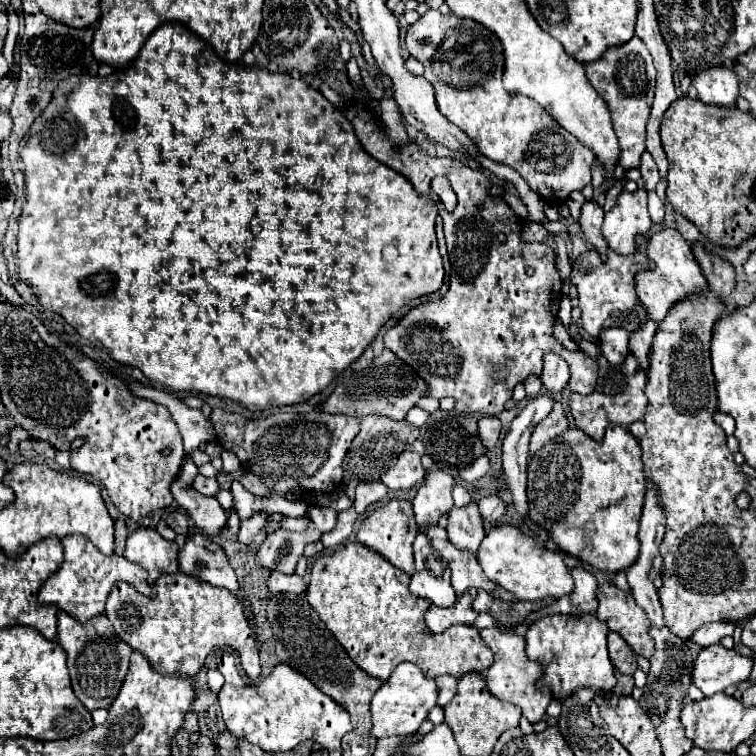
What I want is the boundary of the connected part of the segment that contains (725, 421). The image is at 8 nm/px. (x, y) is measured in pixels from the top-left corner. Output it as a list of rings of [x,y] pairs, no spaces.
[[[717,413],[717,415],[715,415],[715,423],[719,423],[719,427],[725,431],[727,437],[733,435],[733,431],[735,431],[735,423],[733,423],[733,419],[731,419],[729,415],[725,415],[725,413]]]

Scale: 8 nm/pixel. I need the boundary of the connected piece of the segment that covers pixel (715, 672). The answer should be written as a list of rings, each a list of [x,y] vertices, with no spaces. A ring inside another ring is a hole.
[[[721,644],[703,647],[699,657],[695,659],[691,679],[703,691],[703,695],[713,695],[717,691],[725,691],[729,685],[747,681],[753,669],[753,661],[735,653],[733,649],[725,649]]]

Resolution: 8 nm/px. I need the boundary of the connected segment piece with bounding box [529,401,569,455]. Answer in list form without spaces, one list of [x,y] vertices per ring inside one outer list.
[[[557,401],[553,405],[553,411],[535,427],[533,435],[531,435],[531,443],[529,443],[529,451],[531,455],[549,439],[561,435],[563,431],[567,431],[569,427],[569,421],[567,421],[567,415],[565,415],[565,409],[563,409],[563,403]]]

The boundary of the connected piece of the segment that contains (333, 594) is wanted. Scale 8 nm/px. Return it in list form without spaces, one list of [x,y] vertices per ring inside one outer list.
[[[347,543],[335,553],[321,555],[313,561],[311,581],[305,593],[309,605],[319,613],[327,629],[333,631],[355,665],[381,681],[387,681],[403,661],[419,665],[427,677],[443,673],[461,677],[471,671],[487,671],[493,655],[479,637],[479,631],[473,625],[451,625],[441,635],[427,631],[423,613],[431,601],[411,595],[407,587],[409,575],[405,571],[363,543]]]

